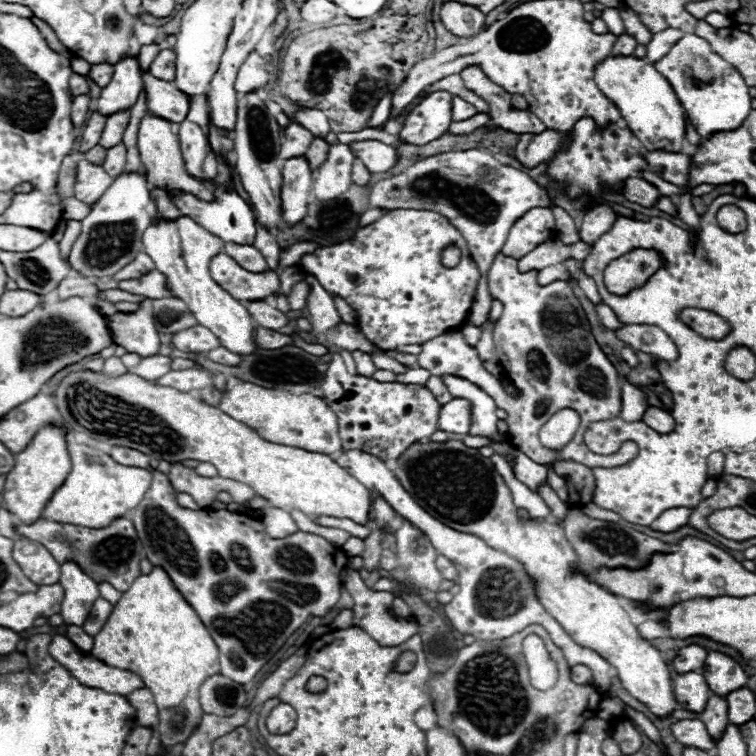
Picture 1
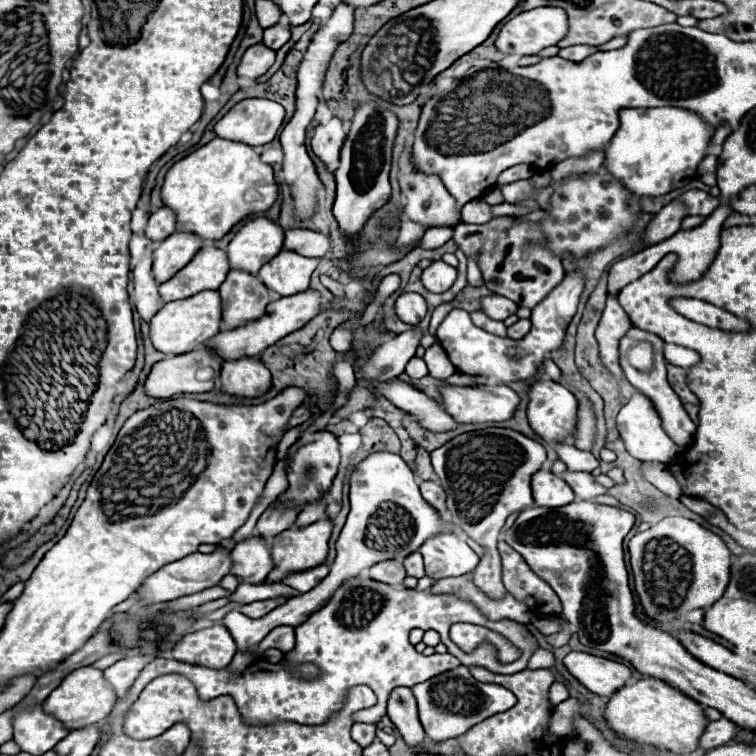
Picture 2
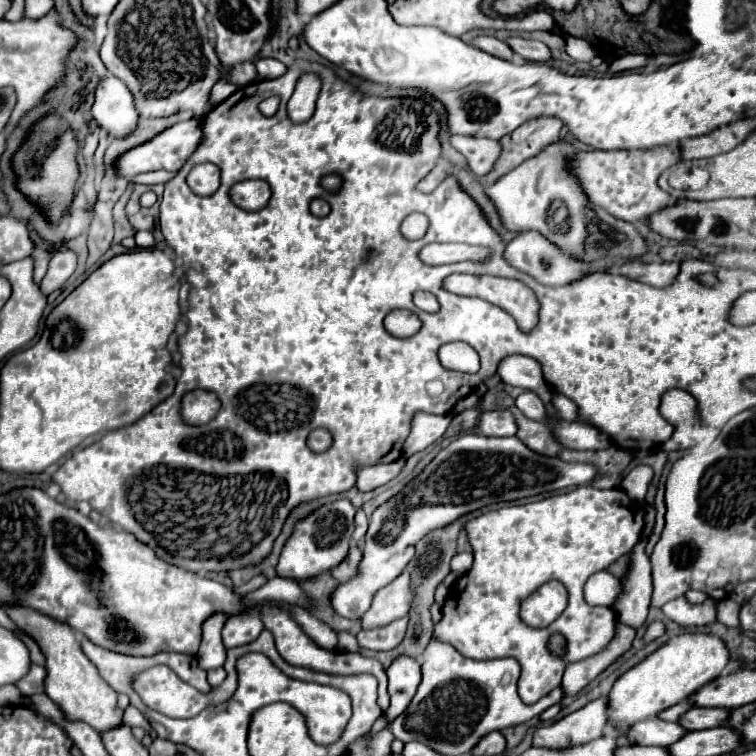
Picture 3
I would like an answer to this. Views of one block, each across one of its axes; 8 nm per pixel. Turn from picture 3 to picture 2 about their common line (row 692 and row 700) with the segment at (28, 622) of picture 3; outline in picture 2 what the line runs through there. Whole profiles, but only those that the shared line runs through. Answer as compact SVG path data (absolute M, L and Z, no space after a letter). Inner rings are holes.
M84 666L84 668L72 670L72 674L68 674L62 680L62 684L46 698L44 710L60 718L60 722L64 722L70 730L78 730L78 728L96 724L98 720L104 720L112 712L114 704L116 704L116 692L112 684L104 678L104 672L92 666Z

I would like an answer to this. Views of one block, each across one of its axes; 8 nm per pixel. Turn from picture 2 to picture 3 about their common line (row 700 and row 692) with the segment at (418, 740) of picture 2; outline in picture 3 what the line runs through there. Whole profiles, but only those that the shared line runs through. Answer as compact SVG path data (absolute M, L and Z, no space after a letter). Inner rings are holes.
M398 656L392 666L386 670L388 674L388 694L390 694L390 708L388 708L388 720L394 720L400 716L402 710L408 708L410 700L416 694L416 688L420 684L420 664L414 658Z

